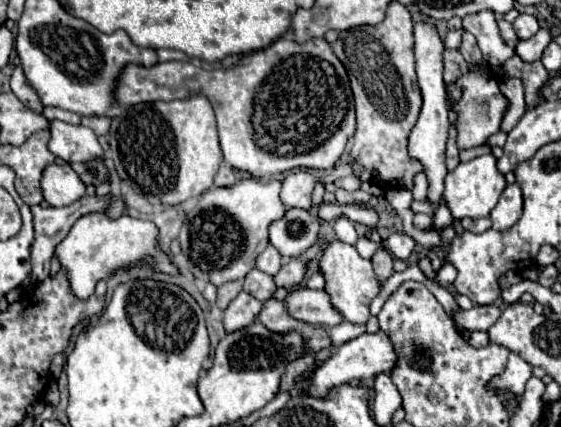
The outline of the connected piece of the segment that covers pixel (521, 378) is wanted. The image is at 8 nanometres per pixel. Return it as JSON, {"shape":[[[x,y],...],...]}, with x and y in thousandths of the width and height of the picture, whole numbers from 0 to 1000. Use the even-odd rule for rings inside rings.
{"shape":[[[911,827],[900,874],[889,878],[889,883],[879,892],[879,902],[882,902],[882,906],[893,906],[893,911],[907,911],[907,916],[914,916],[922,930],[929,930],[932,916],[936,916],[936,897],[939,897],[939,892],[947,888],[947,878],[950,878],[947,869],[950,869],[950,859],[947,859],[936,841],[929,841],[925,831]]]}

